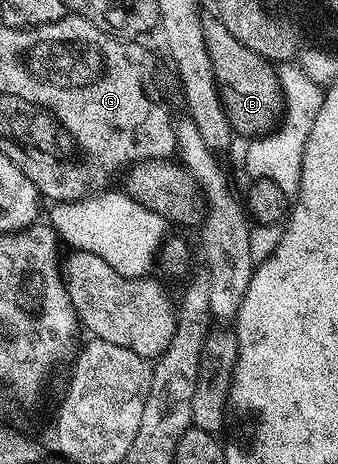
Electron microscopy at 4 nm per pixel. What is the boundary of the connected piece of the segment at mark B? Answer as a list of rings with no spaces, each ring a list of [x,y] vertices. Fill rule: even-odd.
[[[221,23],[206,25],[206,46],[212,59],[214,80],[218,83],[222,106],[226,108],[226,117],[235,134],[242,136],[243,133],[246,139],[265,134],[275,124],[283,108],[282,91],[271,62],[244,47]]]

